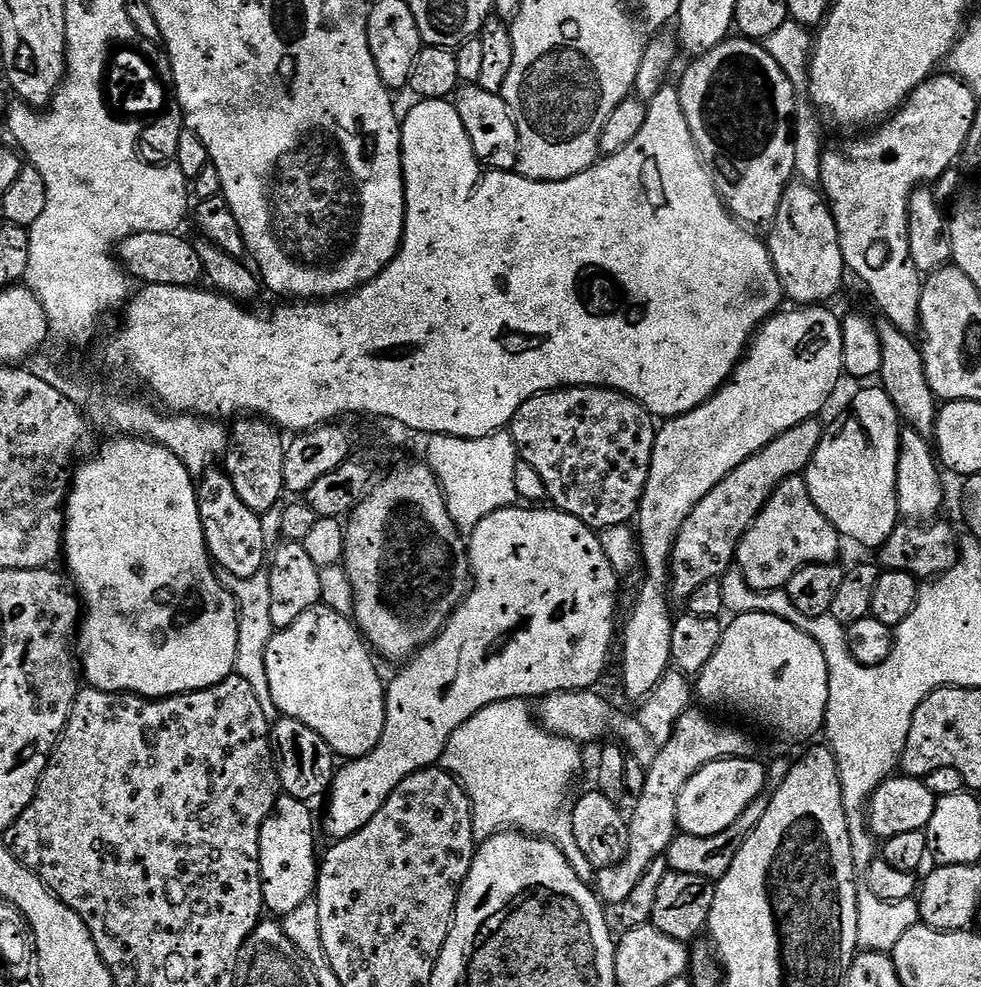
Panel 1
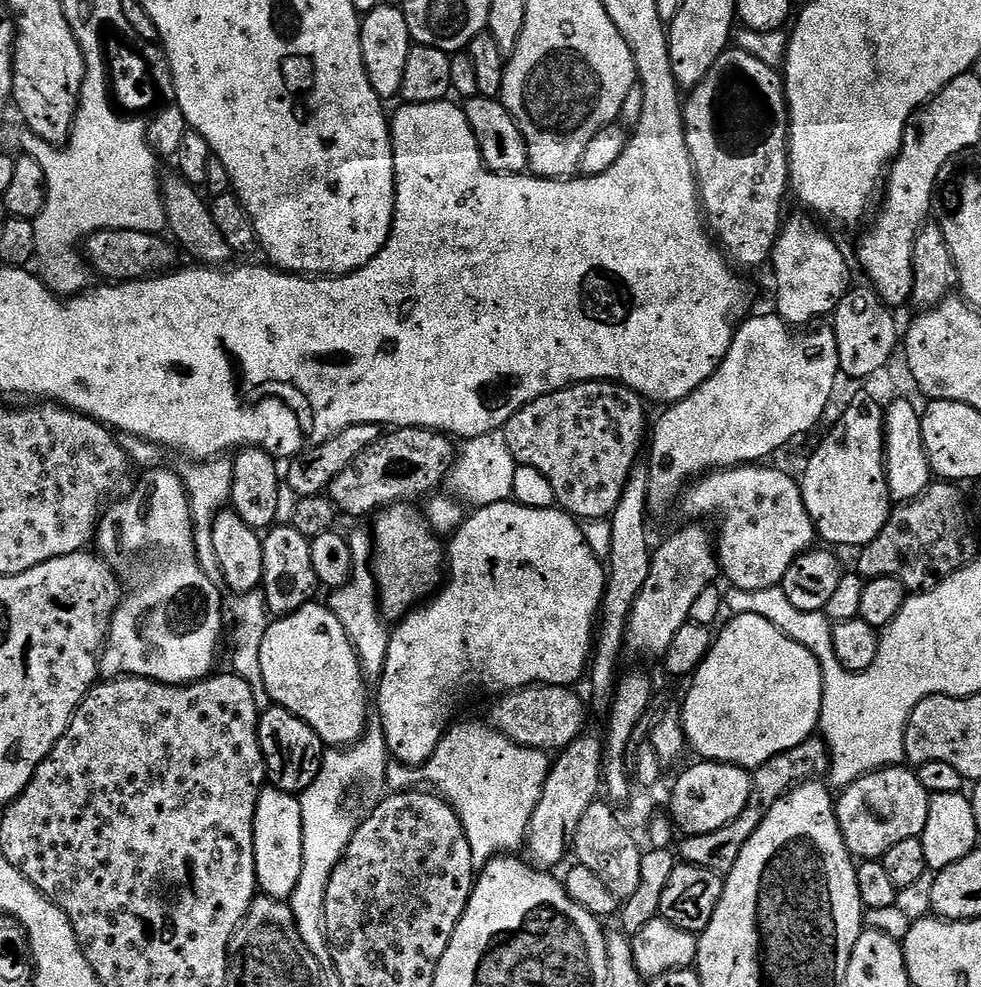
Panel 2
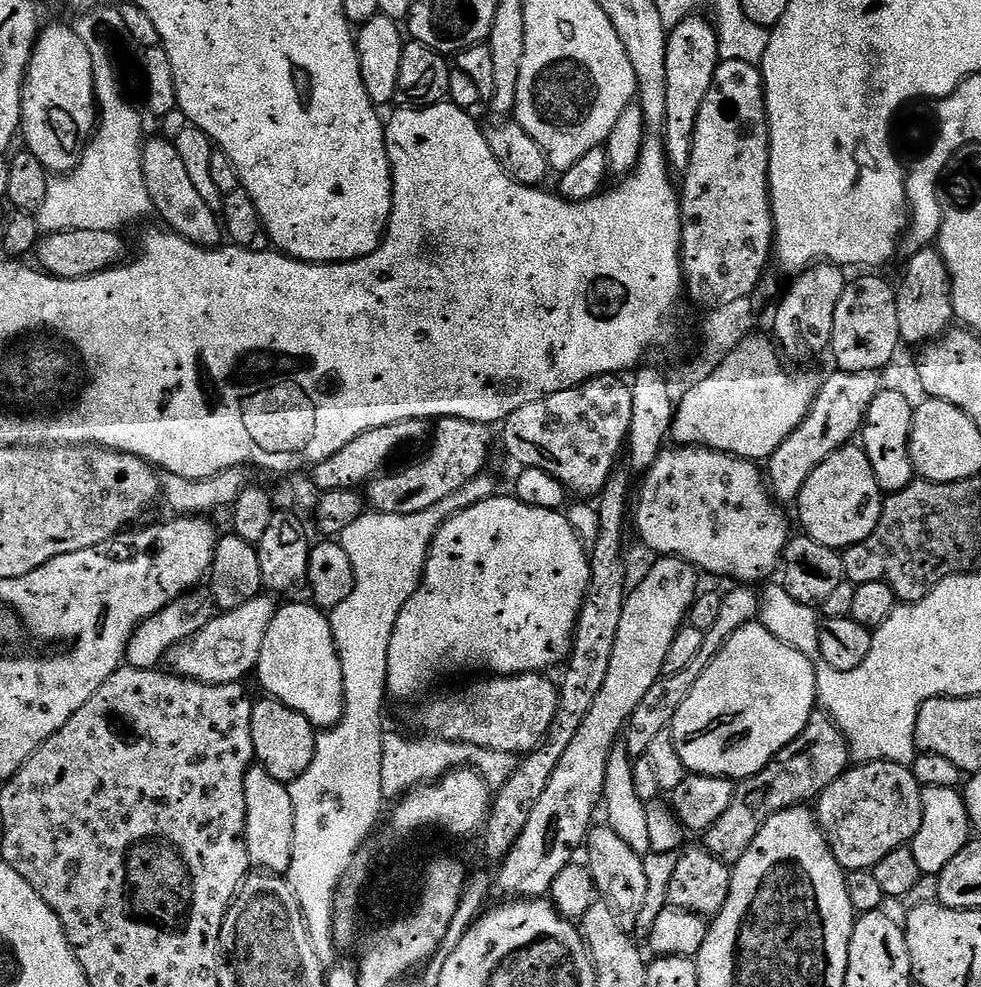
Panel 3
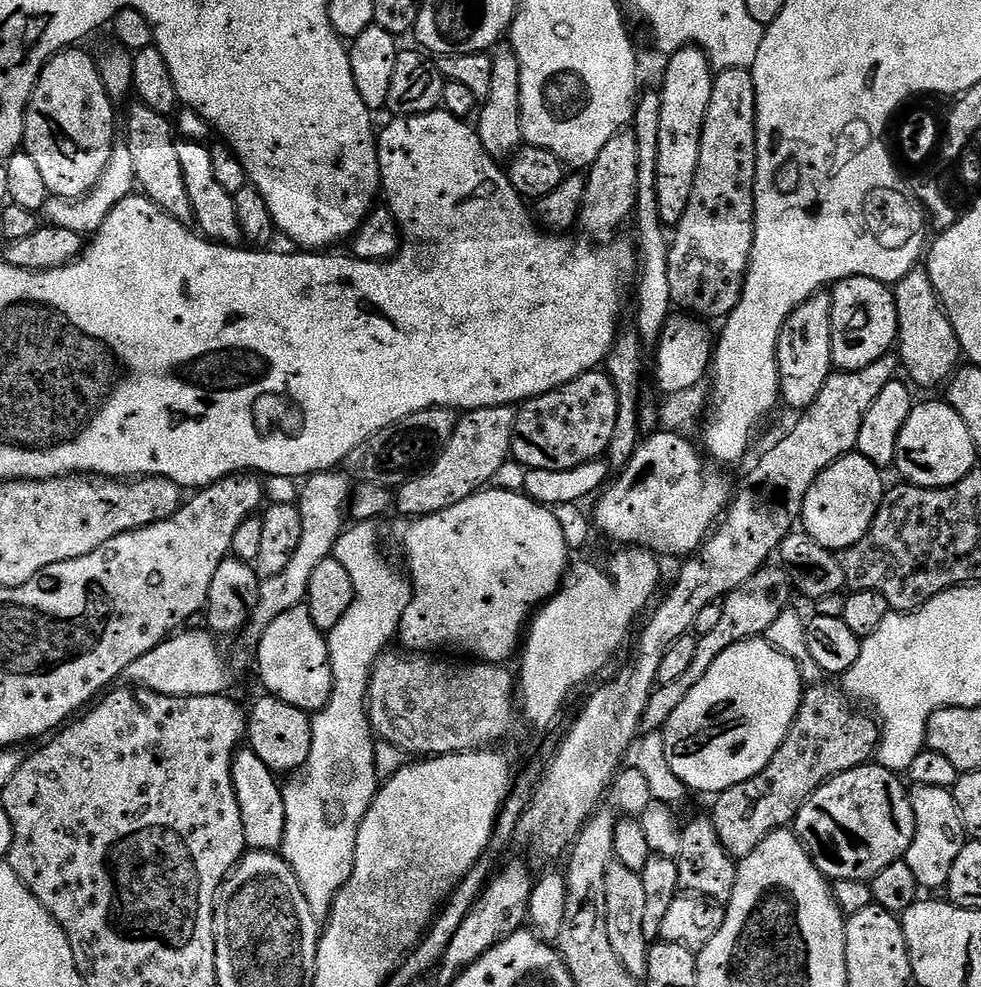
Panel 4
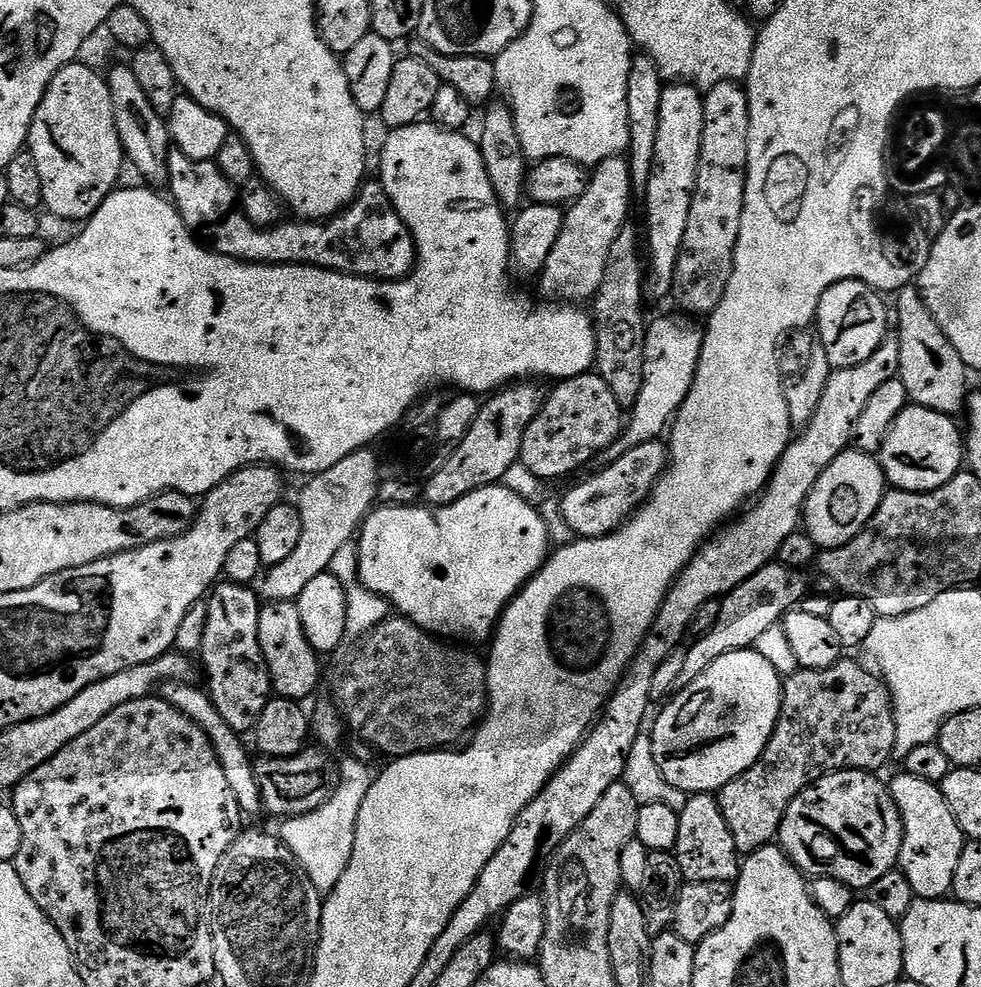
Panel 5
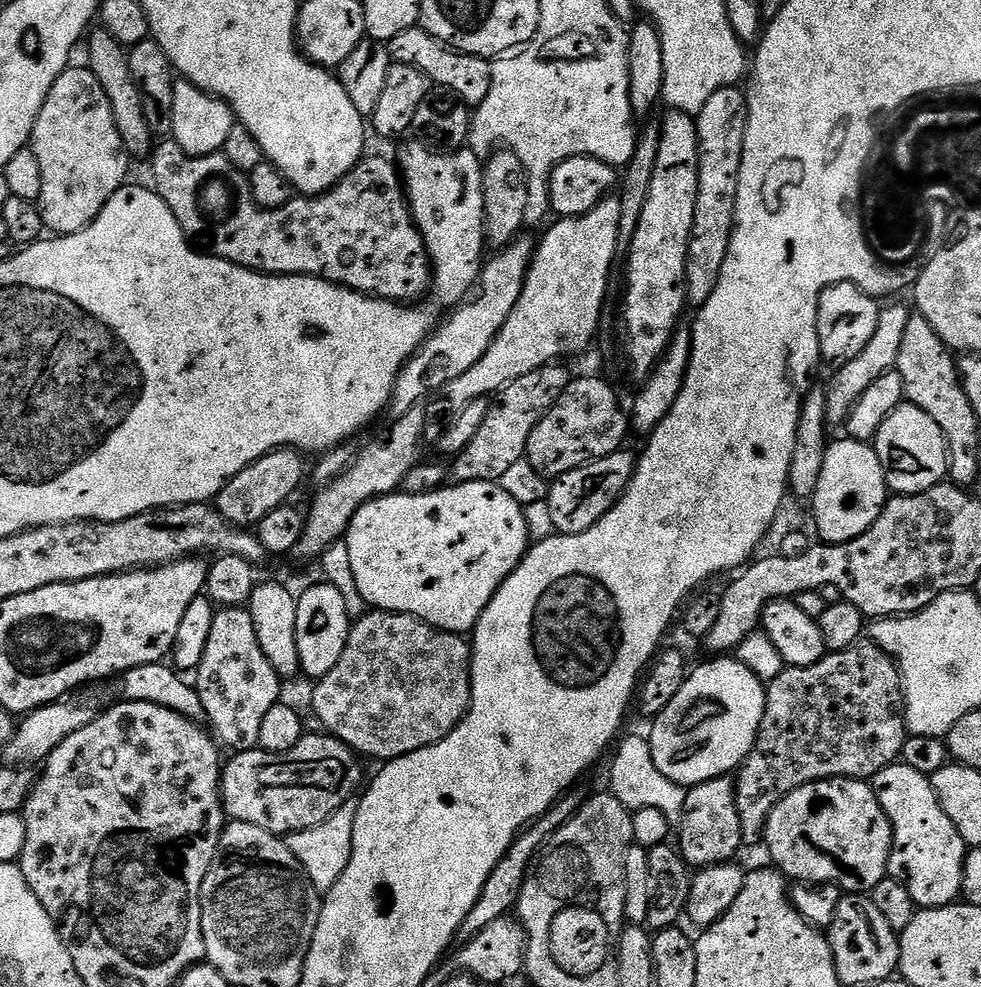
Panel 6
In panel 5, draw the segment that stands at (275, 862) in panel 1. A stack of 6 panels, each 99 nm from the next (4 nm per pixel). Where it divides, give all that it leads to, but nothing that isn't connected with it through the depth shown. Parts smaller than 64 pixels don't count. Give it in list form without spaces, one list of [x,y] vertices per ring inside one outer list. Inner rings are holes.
[[[170,680],[163,685],[162,698],[167,704],[186,714],[186,718],[199,724],[202,731],[208,735],[208,741],[214,746],[216,757],[222,766],[222,774],[226,774],[226,782],[230,782],[230,790],[234,790],[234,798],[238,798],[241,813],[248,815],[249,812],[252,816],[261,815],[264,803],[256,781],[256,765],[253,757],[248,757],[248,748],[240,741],[243,740],[241,733],[230,730],[230,726],[222,722],[222,714],[218,714],[207,691],[203,687],[195,688],[192,682]]]

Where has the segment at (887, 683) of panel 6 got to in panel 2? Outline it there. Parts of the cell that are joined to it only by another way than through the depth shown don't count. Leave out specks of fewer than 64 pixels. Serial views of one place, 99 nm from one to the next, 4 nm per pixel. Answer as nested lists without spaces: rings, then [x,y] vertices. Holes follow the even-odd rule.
[[[813,738],[770,758],[760,768],[752,772],[752,793],[748,805],[742,814],[734,822],[722,826],[722,830],[714,830],[710,834],[694,834],[693,836],[684,836],[681,839],[680,848],[678,847],[678,856],[685,864],[702,866],[702,870],[719,872],[727,874],[732,869],[734,862],[738,862],[738,854],[742,854],[742,846],[762,826],[762,818],[782,797],[787,796],[793,787],[801,782],[812,782],[820,775],[827,773],[830,768],[830,757],[828,755],[828,746],[823,739]]]

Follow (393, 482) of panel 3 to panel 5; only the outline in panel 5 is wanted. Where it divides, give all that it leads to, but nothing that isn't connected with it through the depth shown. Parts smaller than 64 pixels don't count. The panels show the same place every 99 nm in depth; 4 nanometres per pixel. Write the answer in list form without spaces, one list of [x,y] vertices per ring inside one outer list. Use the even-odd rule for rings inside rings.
[[[513,383],[491,393],[481,403],[478,418],[474,418],[474,426],[466,430],[466,438],[462,438],[454,454],[446,458],[446,466],[442,466],[438,474],[423,481],[422,496],[431,507],[444,508],[447,504],[458,502],[458,498],[466,498],[466,494],[474,494],[503,481],[506,470],[510,470],[510,466],[514,466],[520,459],[526,426],[534,422],[544,405],[545,389],[540,389],[536,384],[539,383]]]

